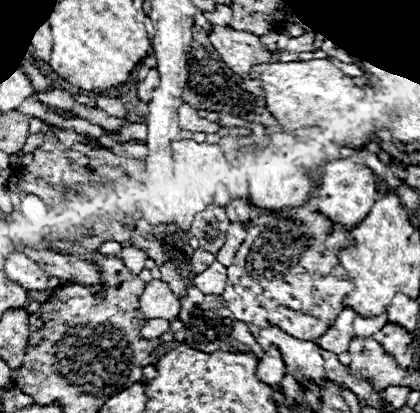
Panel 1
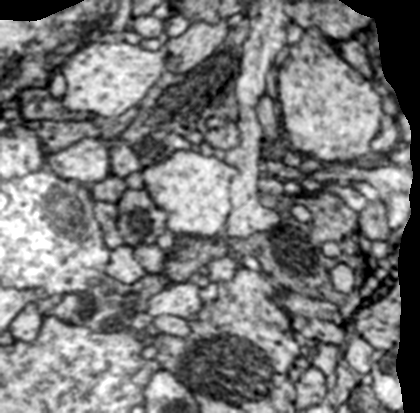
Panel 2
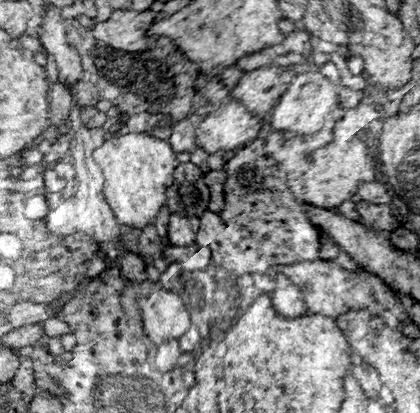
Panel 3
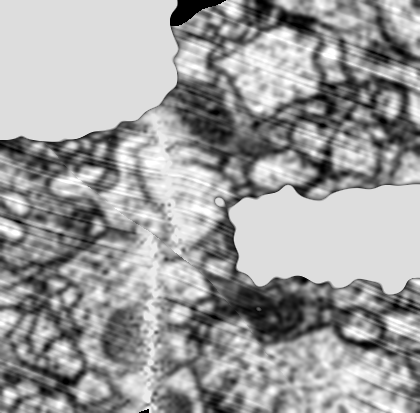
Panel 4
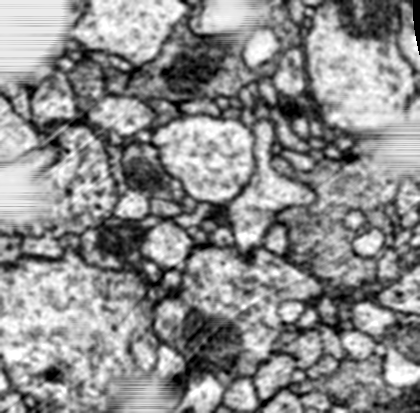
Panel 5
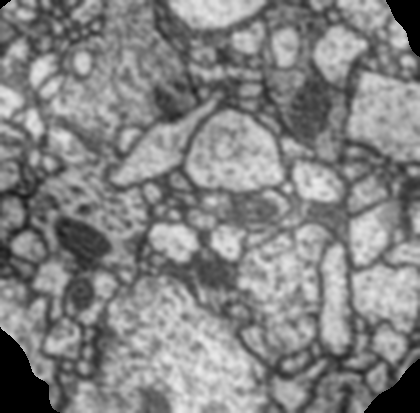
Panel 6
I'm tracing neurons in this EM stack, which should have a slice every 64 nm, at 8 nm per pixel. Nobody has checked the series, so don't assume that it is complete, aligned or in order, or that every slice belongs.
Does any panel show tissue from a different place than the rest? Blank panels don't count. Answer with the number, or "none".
none

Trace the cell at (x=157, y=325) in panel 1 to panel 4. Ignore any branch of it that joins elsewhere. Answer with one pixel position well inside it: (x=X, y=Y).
(x=179, y=314)

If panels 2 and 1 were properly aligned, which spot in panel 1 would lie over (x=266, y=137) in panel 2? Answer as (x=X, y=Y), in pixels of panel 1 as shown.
(x=147, y=101)

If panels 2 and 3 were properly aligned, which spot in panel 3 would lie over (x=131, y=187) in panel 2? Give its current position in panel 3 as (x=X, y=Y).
(x=186, y=159)

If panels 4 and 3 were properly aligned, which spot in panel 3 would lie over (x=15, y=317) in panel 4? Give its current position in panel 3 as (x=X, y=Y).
(x=16, y=366)

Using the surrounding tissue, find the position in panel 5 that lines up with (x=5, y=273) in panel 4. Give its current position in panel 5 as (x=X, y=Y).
(x=372, y=292)

